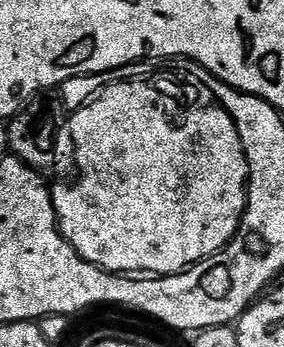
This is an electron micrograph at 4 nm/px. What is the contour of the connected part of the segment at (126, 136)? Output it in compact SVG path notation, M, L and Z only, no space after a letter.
M137 87L105 92L105 96L75 109L68 124L80 177L65 192L57 191L52 197L56 223L68 245L86 262L109 274L149 274L158 278L172 277L223 252L240 231L240 220L248 206L248 196L243 193L242 139L236 138L238 133L232 132L227 117L205 112L188 127L177 130L165 124L152 92Z

